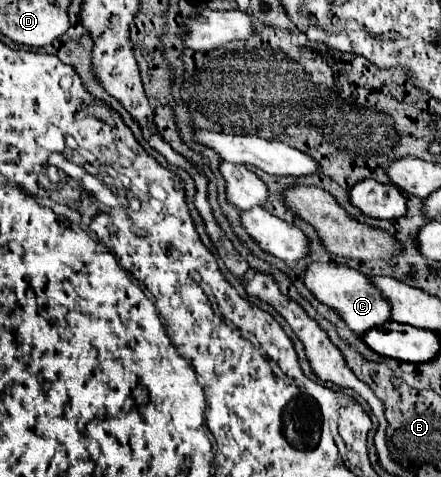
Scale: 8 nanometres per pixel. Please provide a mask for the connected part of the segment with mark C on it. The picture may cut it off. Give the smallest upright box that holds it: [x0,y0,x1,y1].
[304,262,390,334]

